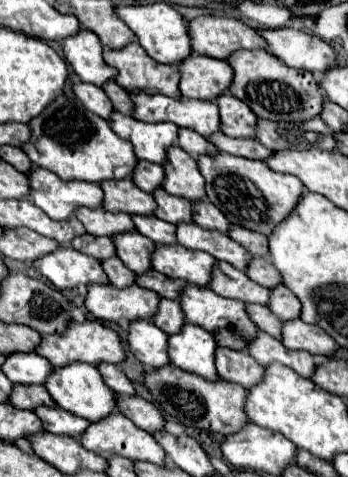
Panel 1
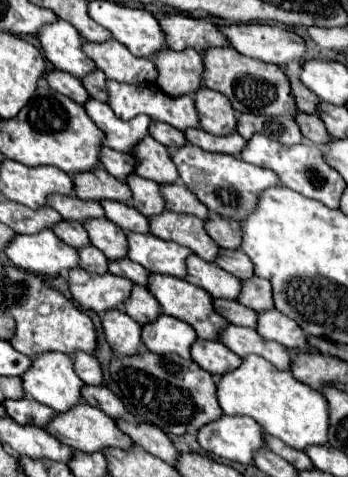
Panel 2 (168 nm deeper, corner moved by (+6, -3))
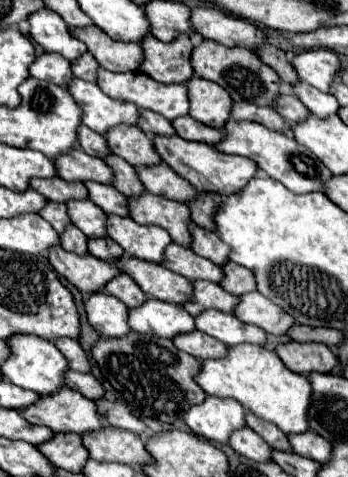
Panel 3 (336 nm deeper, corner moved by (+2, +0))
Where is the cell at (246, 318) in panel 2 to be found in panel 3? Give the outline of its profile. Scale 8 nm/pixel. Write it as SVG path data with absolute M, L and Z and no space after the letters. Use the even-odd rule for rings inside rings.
M196 280L196 282L192 282L192 286L194 286L192 300L182 304L182 308L192 316L196 316L196 314L200 314L202 310L208 310L208 308L216 308L216 310L222 310L222 312L232 312L234 306L238 304L236 296L228 294L226 290L222 290L214 282Z

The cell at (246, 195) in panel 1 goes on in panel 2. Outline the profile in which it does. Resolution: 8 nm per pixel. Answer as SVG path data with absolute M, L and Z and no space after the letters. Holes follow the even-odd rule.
M184 145L184 149L172 151L172 161L176 163L180 177L184 185L212 211L220 213L220 217L232 217L236 221L242 221L256 209L256 201L262 193L262 189L276 187L280 181L276 173L250 165L246 161L240 161L232 155L220 155L204 151L196 145Z

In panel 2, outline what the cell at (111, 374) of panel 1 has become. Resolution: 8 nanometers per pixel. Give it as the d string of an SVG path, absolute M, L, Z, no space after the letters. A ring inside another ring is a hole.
M76 353L74 355L74 367L76 367L76 373L82 377L82 381L86 385L102 385L104 383L102 367L100 367L100 363L94 355Z

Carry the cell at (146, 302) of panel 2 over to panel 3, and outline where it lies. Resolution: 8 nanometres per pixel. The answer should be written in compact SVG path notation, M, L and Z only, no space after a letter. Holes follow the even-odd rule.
M118 274L104 286L104 290L122 300L128 308L136 308L146 300L146 294L136 286L136 282L128 274Z

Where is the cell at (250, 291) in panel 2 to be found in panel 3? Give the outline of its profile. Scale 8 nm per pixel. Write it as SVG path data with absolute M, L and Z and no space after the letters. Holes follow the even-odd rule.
M226 262L222 266L222 270L224 270L224 278L218 284L226 292L230 292L234 296L240 296L240 294L246 294L246 292L256 290L256 280L252 278L252 272L246 270L244 266L234 264L234 262Z

